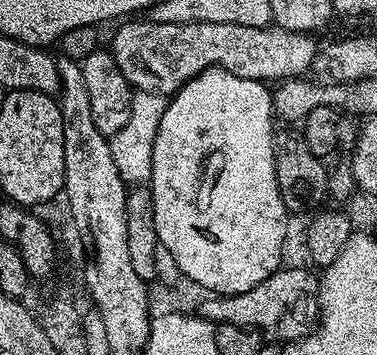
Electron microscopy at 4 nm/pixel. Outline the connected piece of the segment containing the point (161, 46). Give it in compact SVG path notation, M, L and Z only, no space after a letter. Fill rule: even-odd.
M137 17L118 27L121 28L113 35L111 50L119 73L123 73L137 91L154 91L156 95L166 97L209 67L221 67L227 73L235 73L235 77L262 81L301 77L312 68L319 50L318 44L313 44L306 32L288 31L276 25L150 23Z

